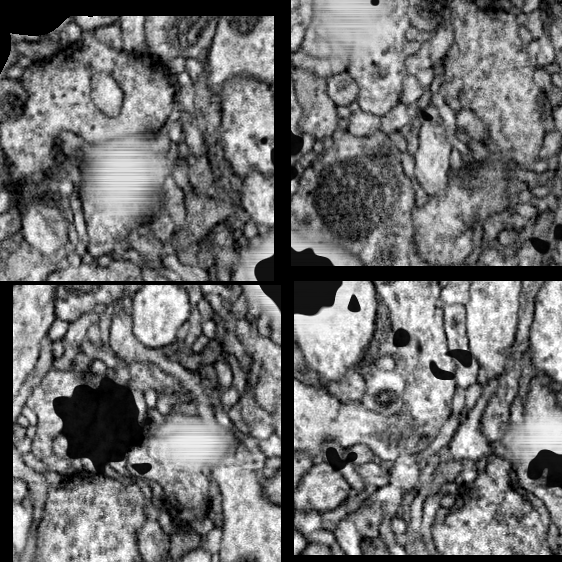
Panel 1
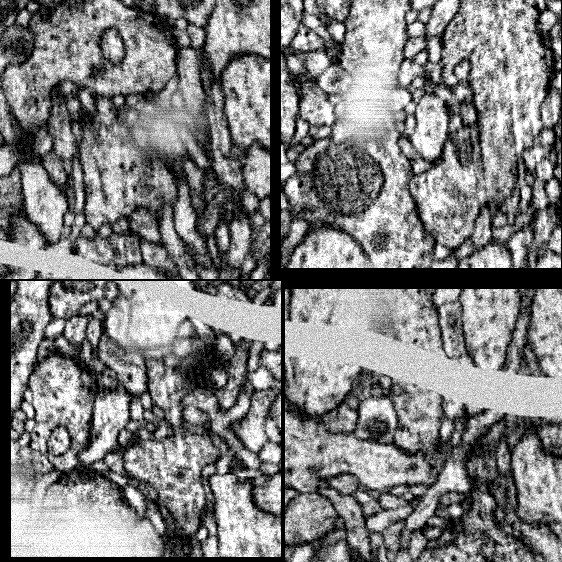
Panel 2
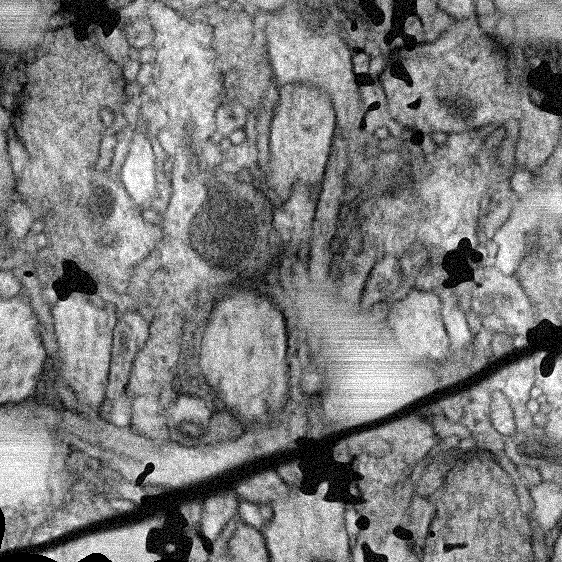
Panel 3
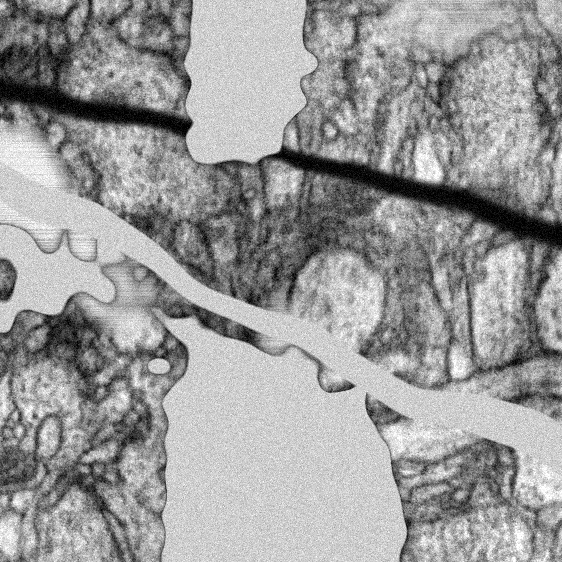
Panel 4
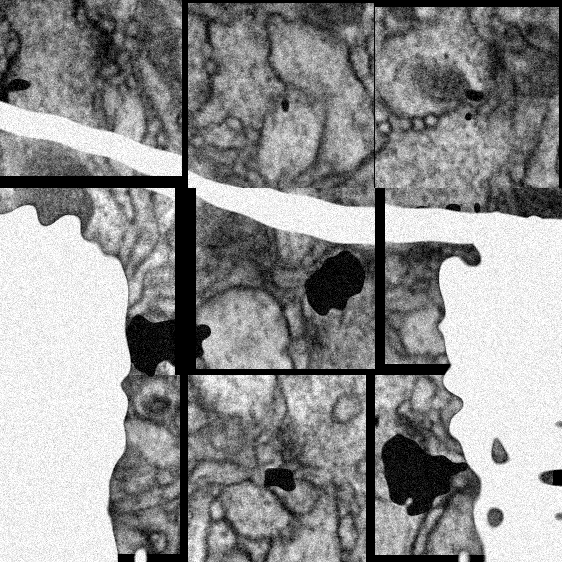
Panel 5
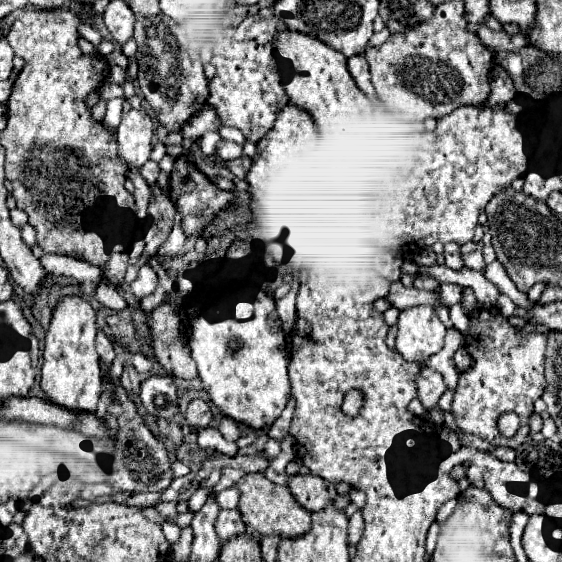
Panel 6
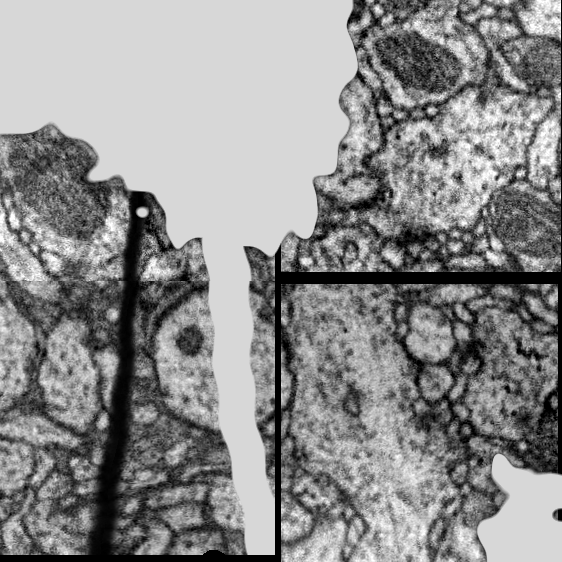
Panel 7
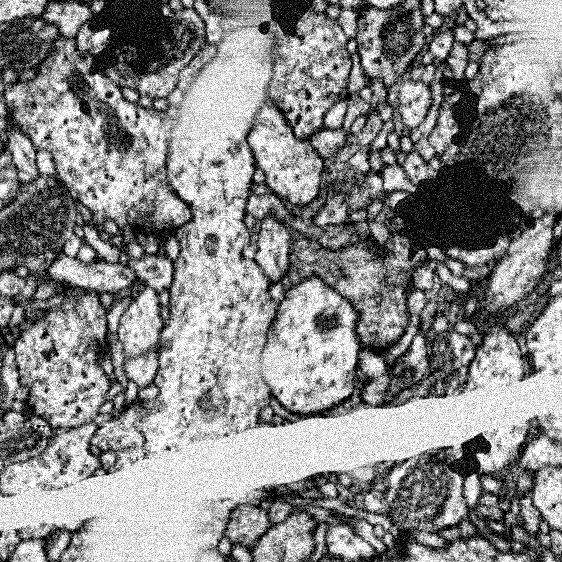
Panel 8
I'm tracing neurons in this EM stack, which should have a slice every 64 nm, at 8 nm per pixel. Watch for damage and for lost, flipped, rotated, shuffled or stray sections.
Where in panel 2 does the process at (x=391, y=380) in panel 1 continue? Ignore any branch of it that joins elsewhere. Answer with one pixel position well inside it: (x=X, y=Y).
(x=370, y=412)

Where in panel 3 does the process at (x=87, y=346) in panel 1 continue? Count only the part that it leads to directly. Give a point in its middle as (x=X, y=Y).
(x=458, y=371)

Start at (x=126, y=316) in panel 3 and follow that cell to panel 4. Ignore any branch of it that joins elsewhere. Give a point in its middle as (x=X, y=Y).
(x=439, y=270)

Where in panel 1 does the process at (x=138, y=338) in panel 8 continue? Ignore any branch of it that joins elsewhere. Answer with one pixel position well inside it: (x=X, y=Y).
(x=160, y=308)

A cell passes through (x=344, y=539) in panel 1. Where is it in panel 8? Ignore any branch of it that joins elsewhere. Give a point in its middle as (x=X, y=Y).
(x=341, y=543)

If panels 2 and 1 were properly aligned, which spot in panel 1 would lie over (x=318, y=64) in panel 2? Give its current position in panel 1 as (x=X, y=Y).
(x=326, y=71)

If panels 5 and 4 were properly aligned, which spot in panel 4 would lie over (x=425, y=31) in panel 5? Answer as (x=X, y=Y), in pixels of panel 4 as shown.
(x=131, y=48)

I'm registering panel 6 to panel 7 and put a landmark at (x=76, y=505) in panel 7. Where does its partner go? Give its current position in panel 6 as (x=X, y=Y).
(x=74, y=509)

